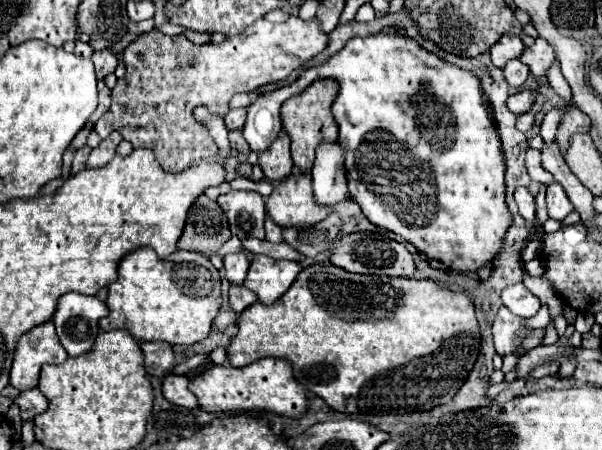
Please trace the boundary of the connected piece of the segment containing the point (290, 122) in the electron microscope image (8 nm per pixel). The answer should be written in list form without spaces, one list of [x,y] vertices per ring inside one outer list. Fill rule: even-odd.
[[[320,79],[314,81],[310,87],[306,87],[300,95],[288,99],[282,109],[282,125],[288,137],[292,139],[292,161],[300,173],[310,173],[316,157],[316,147],[320,143],[336,143],[338,139],[338,125],[330,113],[330,105],[336,97],[336,81],[332,79]]]

